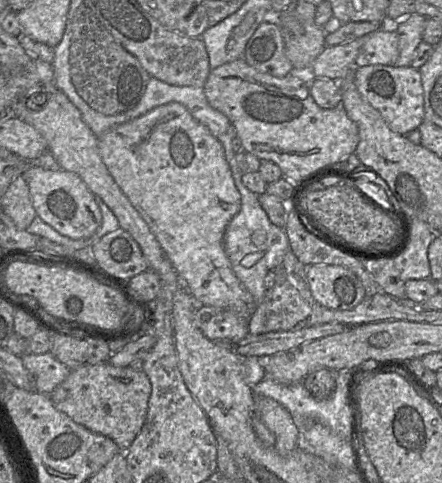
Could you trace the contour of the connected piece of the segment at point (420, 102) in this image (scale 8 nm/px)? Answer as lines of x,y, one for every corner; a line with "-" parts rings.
360,62
355,69
355,83
363,98
381,113
392,131
405,136
425,121
424,91
418,69

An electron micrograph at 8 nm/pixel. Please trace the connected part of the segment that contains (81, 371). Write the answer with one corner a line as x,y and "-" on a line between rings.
104,362
71,370
69,376
49,396
57,410
89,431
112,439
120,451
126,452
145,423
151,389
151,382
143,370
135,371
130,366
115,367

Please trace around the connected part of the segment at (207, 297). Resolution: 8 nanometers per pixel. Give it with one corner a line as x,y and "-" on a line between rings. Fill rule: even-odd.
171,102
158,106
138,118
108,130
102,136
98,137
98,149
100,157
109,173
157,238
163,251
179,275
181,286
184,285
199,304
230,309
238,315
248,315
248,318
250,318
257,304
254,303
251,294
244,288
235,275
224,249
225,230
232,218
241,209
241,195
235,185
229,164
225,159
223,146
210,133
208,128
196,121
183,105

